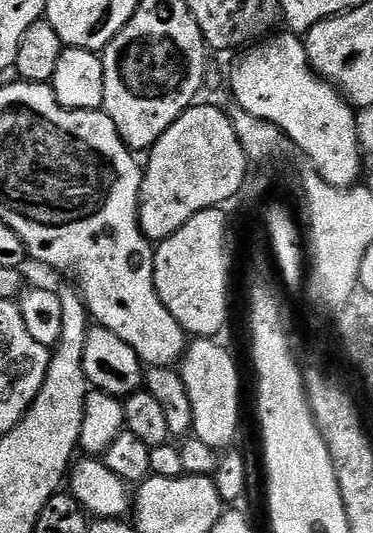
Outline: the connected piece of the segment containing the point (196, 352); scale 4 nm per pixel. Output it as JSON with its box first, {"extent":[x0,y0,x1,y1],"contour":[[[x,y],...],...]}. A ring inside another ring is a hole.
{"extent":[180,338,242,450],"contour":[[[194,338],[182,353],[180,371],[188,399],[192,402],[193,435],[216,450],[226,450],[238,436],[238,411],[242,408],[242,384],[238,381],[238,364],[230,352],[214,338]]]}

